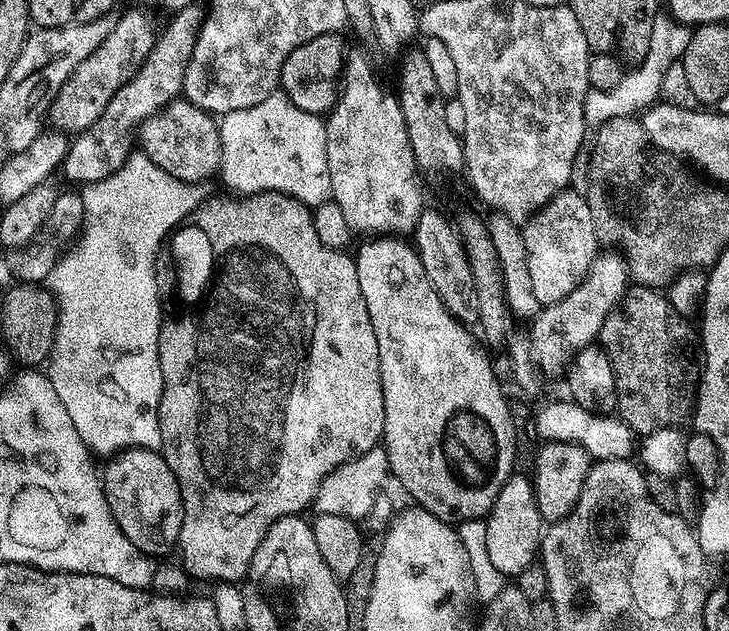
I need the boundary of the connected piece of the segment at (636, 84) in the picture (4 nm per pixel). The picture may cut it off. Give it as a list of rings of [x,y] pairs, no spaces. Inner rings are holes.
[[[666,12],[656,14],[650,31],[660,32],[660,28],[664,28],[664,24],[668,24],[668,28],[676,28],[676,36],[672,36],[672,32],[668,32],[668,40],[660,40],[660,44],[656,44],[656,36],[646,36],[647,51],[641,64],[634,68],[629,67],[625,71],[622,81],[614,86],[613,90],[589,89],[583,104],[584,124],[587,131],[595,132],[606,122],[612,121],[616,117],[635,117],[659,99],[663,75],[666,74],[670,66],[683,59],[690,38],[689,29],[685,25],[677,24]]]

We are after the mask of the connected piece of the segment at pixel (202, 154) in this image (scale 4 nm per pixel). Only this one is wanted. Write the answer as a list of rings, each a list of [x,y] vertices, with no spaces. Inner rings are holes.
[[[177,98],[172,103],[165,105],[138,129],[138,148],[145,156],[154,162],[166,174],[178,178],[187,184],[199,184],[211,181],[220,170],[220,126],[214,119],[213,113],[203,112],[198,106],[188,103],[182,98]]]

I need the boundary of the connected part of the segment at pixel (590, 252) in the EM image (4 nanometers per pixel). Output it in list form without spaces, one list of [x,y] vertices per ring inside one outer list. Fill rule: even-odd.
[[[572,191],[558,193],[522,228],[530,262],[530,278],[534,282],[534,298],[538,298],[542,306],[565,299],[579,286],[598,253],[594,218],[588,201],[581,193],[579,196]]]

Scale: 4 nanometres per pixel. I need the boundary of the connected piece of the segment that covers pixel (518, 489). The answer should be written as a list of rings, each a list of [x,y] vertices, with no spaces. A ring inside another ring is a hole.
[[[519,474],[509,476],[494,506],[488,511],[486,521],[486,549],[491,561],[504,577],[519,576],[522,570],[526,570],[526,566],[530,566],[537,559],[542,539],[542,517],[536,505],[533,481]]]

